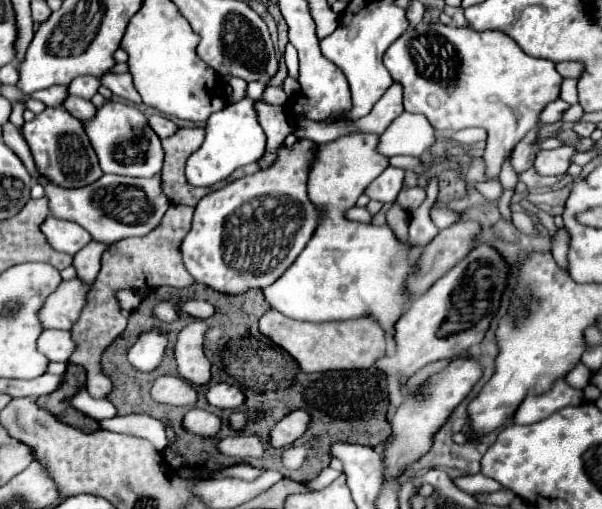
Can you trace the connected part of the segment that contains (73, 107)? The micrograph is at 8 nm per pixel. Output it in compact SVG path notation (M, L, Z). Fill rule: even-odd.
M68 96L64 102L62 102L64 110L70 112L74 118L78 120L90 120L96 112L96 106L84 98L76 98L76 96Z

